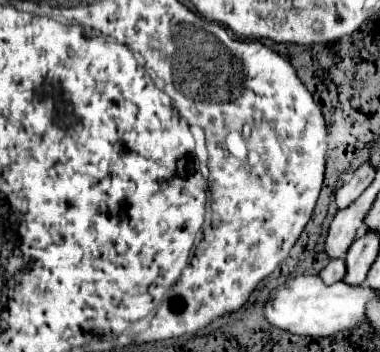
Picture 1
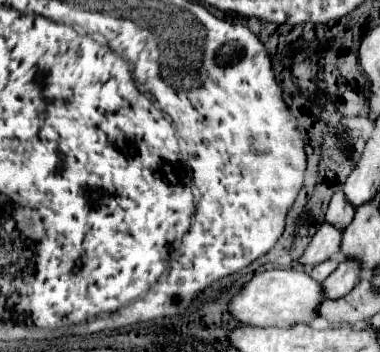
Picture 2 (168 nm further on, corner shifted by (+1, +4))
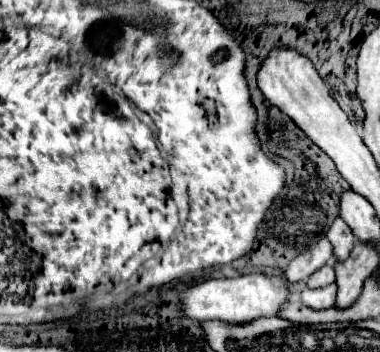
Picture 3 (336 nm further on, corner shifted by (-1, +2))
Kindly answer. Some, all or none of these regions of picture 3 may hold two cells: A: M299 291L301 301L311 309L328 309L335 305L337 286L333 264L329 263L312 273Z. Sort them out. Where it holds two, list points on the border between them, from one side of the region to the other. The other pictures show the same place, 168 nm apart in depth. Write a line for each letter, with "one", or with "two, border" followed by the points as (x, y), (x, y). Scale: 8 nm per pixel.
A: two, border (334, 282), (317, 288), (304, 287)

